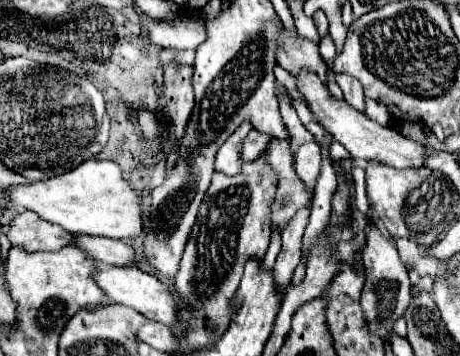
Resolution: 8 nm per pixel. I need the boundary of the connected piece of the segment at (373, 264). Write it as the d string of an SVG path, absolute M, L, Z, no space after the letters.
M367 221L365 245L363 245L361 255L363 255L363 263L365 263L365 275L367 275L365 287L361 293L361 305L363 305L363 311L367 315L369 329L373 333L383 335L383 339L385 339L385 333L393 329L393 323L405 313L405 309L411 301L411 283L407 277L407 269L397 255L395 243L389 237L385 237L375 227L373 221Z

